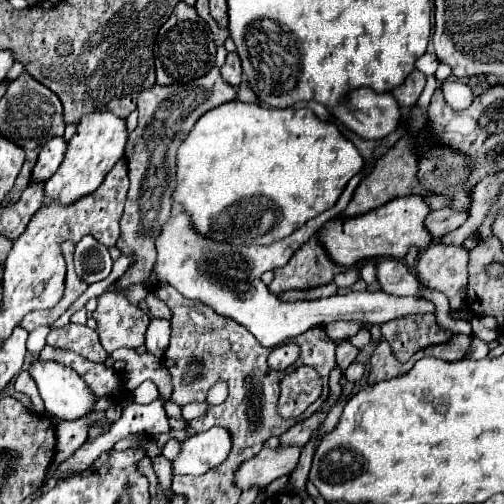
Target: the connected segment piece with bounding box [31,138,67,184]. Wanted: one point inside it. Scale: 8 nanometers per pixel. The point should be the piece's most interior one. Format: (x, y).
(50, 155)

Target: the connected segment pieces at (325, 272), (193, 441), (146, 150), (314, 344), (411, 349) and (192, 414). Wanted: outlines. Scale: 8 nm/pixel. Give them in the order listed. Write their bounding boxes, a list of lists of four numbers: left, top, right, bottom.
[[269,238,347,294],[173,426,231,476],[115,68,237,288],[295,328,337,421],[383,314,451,362],[181,402,207,422]]

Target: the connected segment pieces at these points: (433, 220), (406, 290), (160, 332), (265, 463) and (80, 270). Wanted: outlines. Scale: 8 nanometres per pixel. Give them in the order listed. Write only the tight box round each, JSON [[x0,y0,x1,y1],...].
[[425,208,467,240],[377,258,425,296],[145,320,171,356],[235,446,303,490],[75,236,113,282]]

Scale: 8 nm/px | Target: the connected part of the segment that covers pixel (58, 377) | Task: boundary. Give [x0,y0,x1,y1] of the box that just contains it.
[29,358,95,420]

